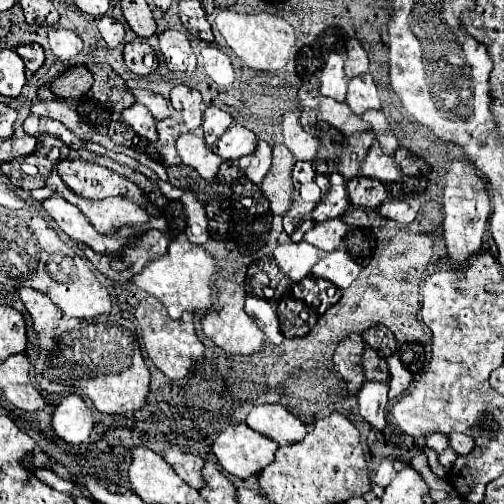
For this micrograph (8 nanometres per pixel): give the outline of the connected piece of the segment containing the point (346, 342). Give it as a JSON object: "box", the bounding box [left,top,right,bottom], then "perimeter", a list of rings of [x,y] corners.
{"box":[333,335,365,395],"perimeter":[[[349,335],[337,345],[335,355],[333,355],[335,371],[345,379],[351,395],[355,395],[361,389],[361,385],[365,383],[363,365],[361,365],[363,351],[365,351],[363,337],[361,335]]]}

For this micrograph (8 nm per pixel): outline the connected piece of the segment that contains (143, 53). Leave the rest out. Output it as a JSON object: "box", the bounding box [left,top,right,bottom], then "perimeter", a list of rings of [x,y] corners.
{"box":[123,41,155,75],"perimeter":[[[143,41],[127,43],[123,57],[125,57],[125,65],[137,75],[149,75],[155,69],[153,49]]]}

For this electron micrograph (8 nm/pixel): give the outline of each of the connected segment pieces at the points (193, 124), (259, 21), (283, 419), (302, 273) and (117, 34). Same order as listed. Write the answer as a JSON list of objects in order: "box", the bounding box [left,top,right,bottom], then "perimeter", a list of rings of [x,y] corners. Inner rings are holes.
[{"box":[171,85,203,131],"perimeter":[[[177,85],[171,89],[171,105],[175,111],[183,115],[183,123],[189,131],[197,131],[203,123],[203,111],[201,111],[201,95],[199,91]]]},{"box":[215,9,295,73],"perimeter":[[[229,9],[227,17],[215,17],[215,25],[233,53],[253,71],[277,73],[289,61],[289,51],[295,43],[293,27],[279,15],[269,13],[235,13]]]},{"box":[245,403,307,447],"perimeter":[[[267,403],[267,407],[253,407],[245,423],[257,433],[265,433],[265,437],[273,439],[279,447],[297,443],[307,435],[305,423],[301,423],[279,403]]]},{"box":[275,241,323,283],"perimeter":[[[307,241],[301,243],[287,243],[287,245],[279,245],[275,251],[275,263],[277,267],[293,281],[299,283],[303,277],[307,277],[311,273],[311,267],[323,257],[323,253],[319,249],[315,249],[313,245],[309,245]]]},{"box":[99,15,125,47],"perimeter":[[[107,15],[101,17],[101,21],[99,21],[99,33],[101,33],[101,37],[105,39],[105,43],[109,47],[119,47],[121,41],[123,41],[123,37],[125,37],[123,25],[119,21],[107,17]]]}]

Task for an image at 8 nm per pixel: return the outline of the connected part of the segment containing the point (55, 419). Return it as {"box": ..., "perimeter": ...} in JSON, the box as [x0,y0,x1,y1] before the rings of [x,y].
{"box":[51,395,93,445],"perimeter":[[[79,395],[63,397],[51,417],[53,433],[69,445],[79,445],[87,441],[93,425],[93,413]]]}

